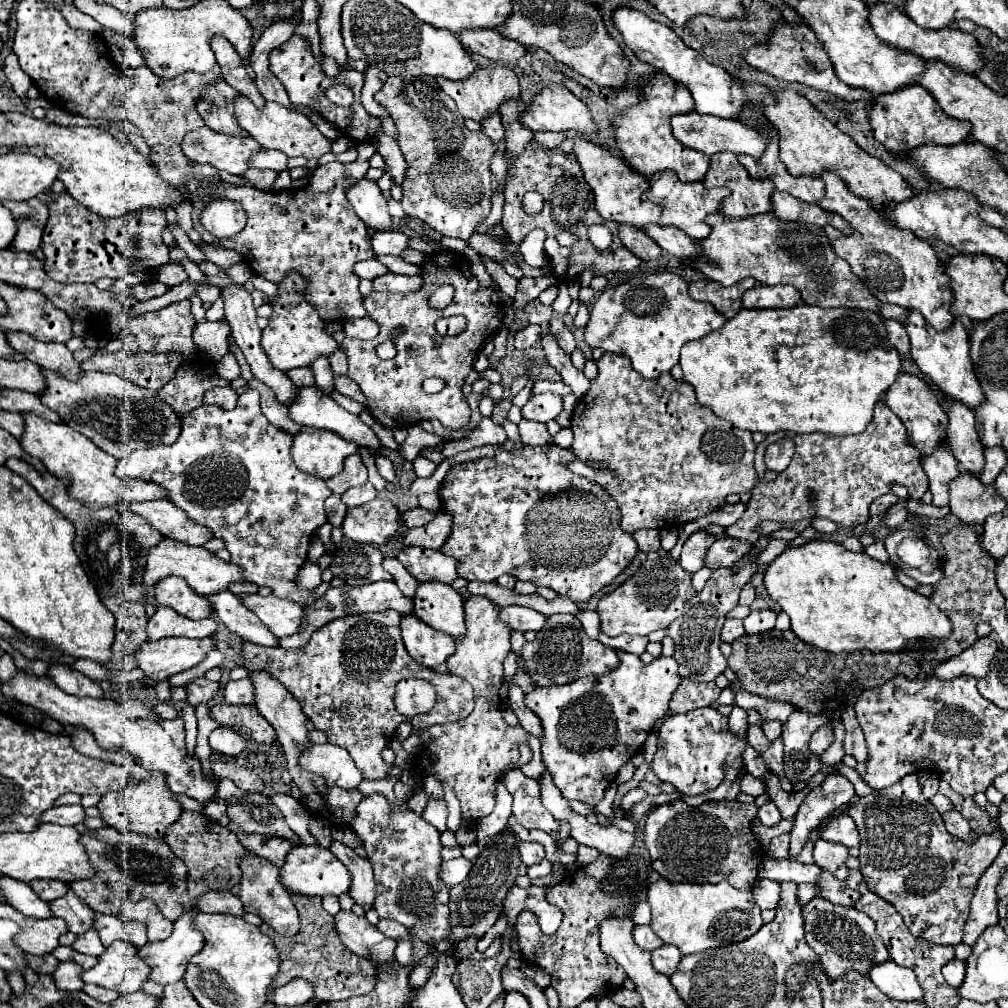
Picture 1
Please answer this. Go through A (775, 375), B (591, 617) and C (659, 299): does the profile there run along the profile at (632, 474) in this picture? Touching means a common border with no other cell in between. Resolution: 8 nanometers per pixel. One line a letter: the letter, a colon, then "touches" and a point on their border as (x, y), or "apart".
A: touches (712, 410)
B: apart
C: touches (634, 368)

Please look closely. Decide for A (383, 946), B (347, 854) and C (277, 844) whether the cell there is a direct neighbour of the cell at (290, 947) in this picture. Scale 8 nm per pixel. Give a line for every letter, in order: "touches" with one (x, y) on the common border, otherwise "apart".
A: touches (346, 946)
B: apart
C: apart

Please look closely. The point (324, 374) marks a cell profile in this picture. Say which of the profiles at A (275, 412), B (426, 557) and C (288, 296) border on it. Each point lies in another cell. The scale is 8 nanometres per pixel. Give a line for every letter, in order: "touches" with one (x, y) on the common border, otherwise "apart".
A: apart
B: apart
C: touches (317, 357)

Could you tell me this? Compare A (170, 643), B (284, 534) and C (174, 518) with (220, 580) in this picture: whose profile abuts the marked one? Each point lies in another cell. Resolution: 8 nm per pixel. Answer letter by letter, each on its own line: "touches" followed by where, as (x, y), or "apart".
A: apart
B: touches (239, 569)
C: touches (182, 542)

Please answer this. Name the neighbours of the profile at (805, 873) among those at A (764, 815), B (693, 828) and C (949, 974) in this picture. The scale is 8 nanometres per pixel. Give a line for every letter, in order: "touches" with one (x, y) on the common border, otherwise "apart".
A: apart
B: touches (758, 869)
C: apart

